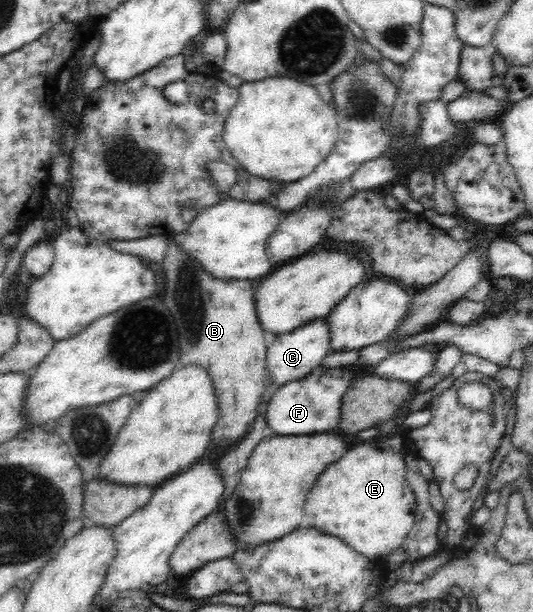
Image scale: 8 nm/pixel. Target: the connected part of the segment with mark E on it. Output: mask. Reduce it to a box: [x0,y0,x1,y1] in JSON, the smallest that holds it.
[303,434,417,559]

